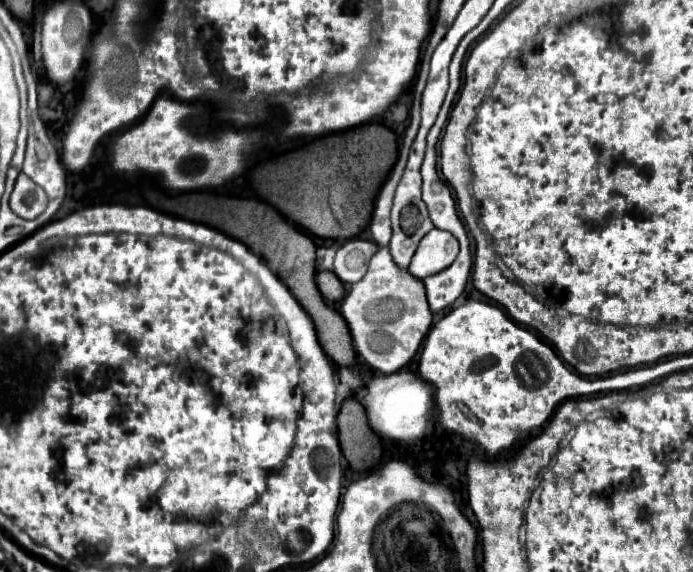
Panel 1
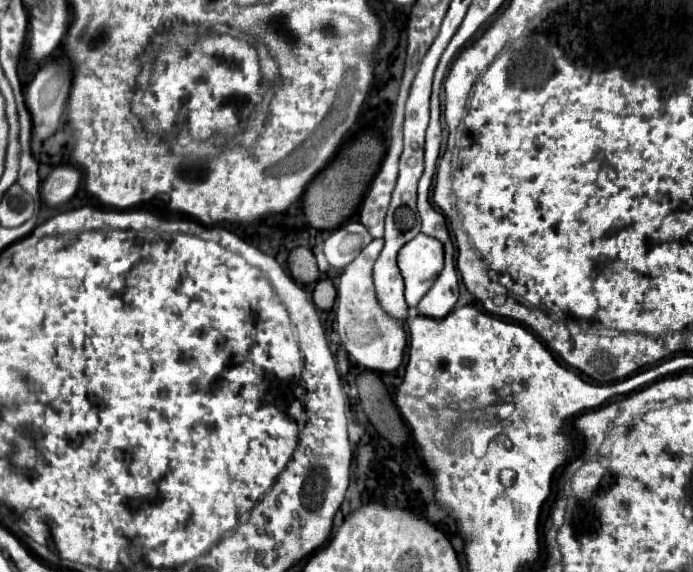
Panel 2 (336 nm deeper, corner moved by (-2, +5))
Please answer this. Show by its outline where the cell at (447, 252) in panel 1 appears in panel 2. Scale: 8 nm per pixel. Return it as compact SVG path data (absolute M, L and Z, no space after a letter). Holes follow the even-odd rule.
M419 233L401 247L397 265L405 279L407 305L417 307L443 269L443 245L437 239Z

